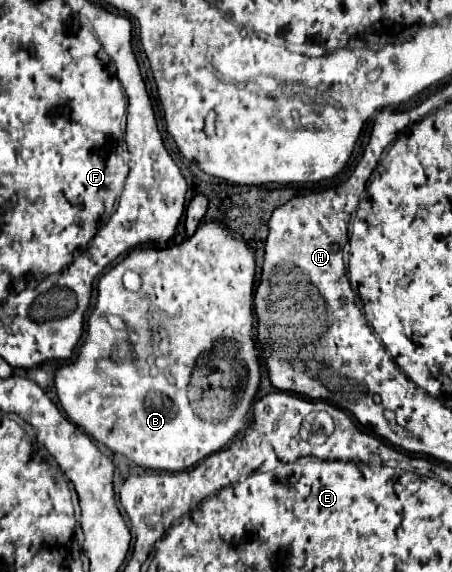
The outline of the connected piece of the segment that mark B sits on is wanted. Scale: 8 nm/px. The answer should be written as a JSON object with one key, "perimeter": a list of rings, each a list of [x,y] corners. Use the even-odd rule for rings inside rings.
{"perimeter":[[[200,224],[200,228],[192,238],[186,238],[182,244],[164,250],[140,248],[128,254],[120,264],[108,270],[98,282],[96,306],[92,310],[92,316],[88,318],[86,342],[80,350],[80,356],[76,358],[76,362],[72,364],[68,362],[56,372],[54,380],[56,380],[58,398],[68,418],[74,424],[78,424],[92,439],[106,444],[110,450],[118,454],[128,456],[136,464],[152,470],[164,470],[164,472],[188,470],[190,466],[198,464],[202,458],[224,448],[230,440],[234,440],[238,434],[246,430],[248,426],[246,414],[260,384],[260,358],[256,344],[252,342],[254,274],[256,274],[254,256],[244,244],[244,240],[232,236],[232,232],[228,232],[220,224]],[[126,270],[140,274],[142,286],[138,292],[130,292],[124,288],[122,274]],[[216,342],[238,344],[238,348],[234,348],[234,356],[238,356],[238,360],[246,364],[246,392],[238,392],[232,380],[232,368],[238,372],[240,364],[234,364],[232,358],[220,354],[218,348],[214,348]],[[212,348],[214,348],[212,356],[206,354],[206,350]],[[196,372],[202,372],[202,376],[196,378],[194,390],[190,390],[192,388],[190,376],[196,376]],[[150,392],[162,396],[154,398],[150,396]],[[212,392],[218,396],[218,400],[198,402],[200,396],[208,396]]]}

